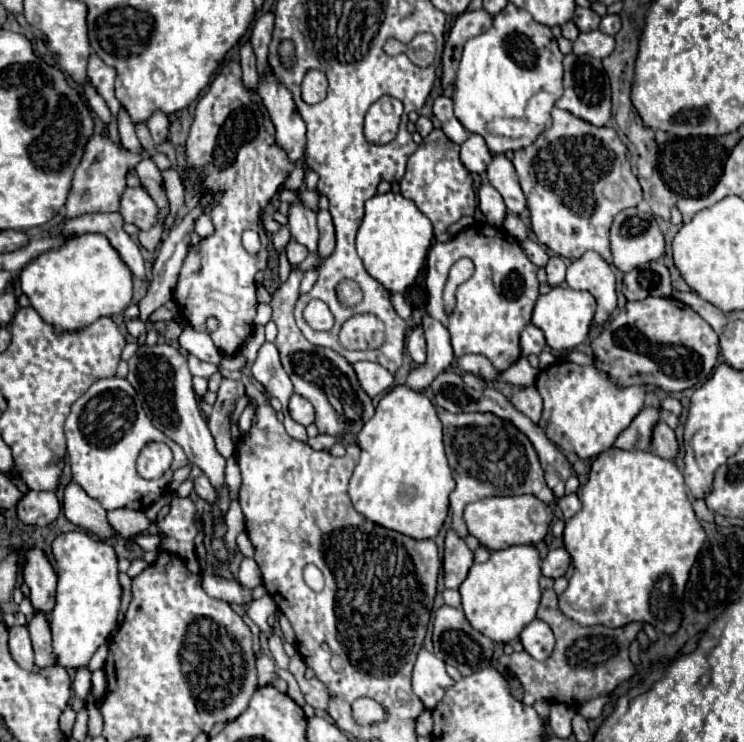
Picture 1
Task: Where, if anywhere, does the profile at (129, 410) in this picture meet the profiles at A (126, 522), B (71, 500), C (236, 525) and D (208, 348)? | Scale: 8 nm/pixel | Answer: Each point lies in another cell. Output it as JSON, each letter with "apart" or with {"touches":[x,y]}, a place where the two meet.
{"A":{"touches":[127,507]},"B":{"touches":[89,495]},"C":"apart","D":"apart"}

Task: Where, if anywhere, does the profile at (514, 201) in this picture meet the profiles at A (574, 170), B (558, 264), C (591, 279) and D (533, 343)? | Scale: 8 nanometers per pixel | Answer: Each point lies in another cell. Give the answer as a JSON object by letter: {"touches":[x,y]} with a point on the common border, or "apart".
{"A":{"touches":[519,184]},"B":"apart","C":"apart","D":"apart"}

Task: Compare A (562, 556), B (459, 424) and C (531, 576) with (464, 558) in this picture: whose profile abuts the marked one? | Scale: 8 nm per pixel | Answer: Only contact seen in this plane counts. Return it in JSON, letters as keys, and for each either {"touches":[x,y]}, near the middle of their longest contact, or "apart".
{"A":"apart","B":{"touches":[456,532]},"C":{"touches":[465,576]}}

